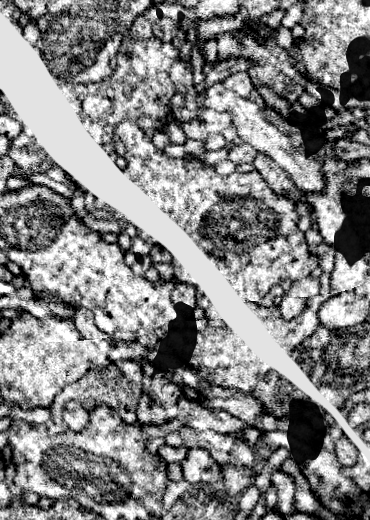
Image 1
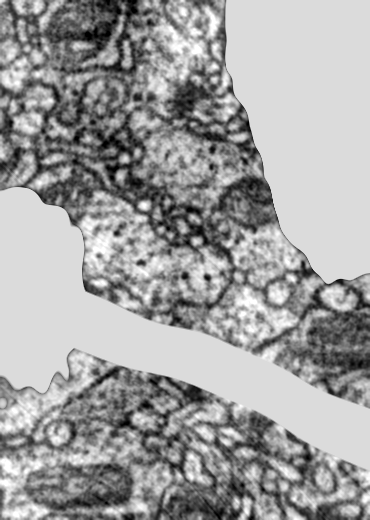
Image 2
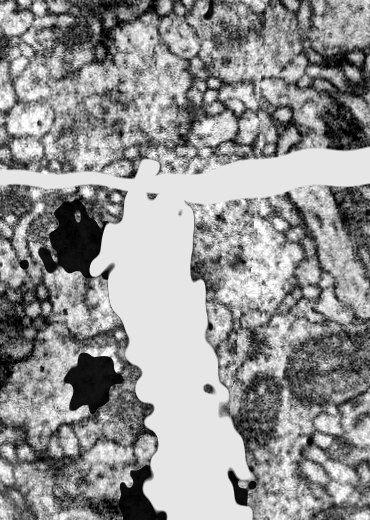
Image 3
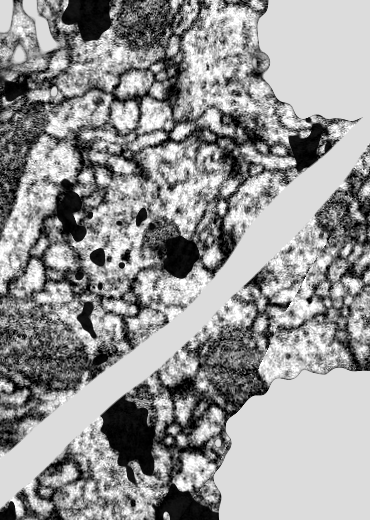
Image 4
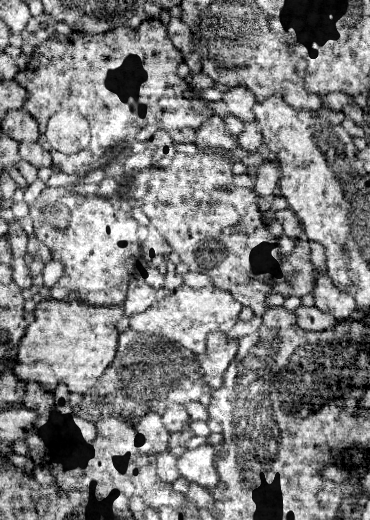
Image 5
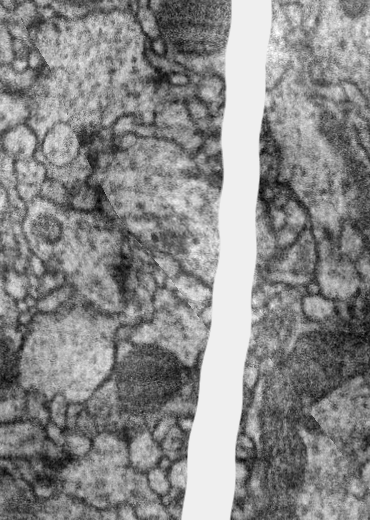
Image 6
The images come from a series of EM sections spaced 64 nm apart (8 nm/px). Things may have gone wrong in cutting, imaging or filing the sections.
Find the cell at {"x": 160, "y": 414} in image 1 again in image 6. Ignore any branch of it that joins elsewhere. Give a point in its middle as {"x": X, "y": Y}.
{"x": 144, "y": 455}

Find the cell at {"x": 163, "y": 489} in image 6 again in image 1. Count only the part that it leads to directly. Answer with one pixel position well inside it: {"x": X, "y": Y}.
{"x": 172, "y": 454}

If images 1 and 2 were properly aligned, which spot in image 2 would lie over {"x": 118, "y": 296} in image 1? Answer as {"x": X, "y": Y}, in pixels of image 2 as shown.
{"x": 150, "y": 262}

